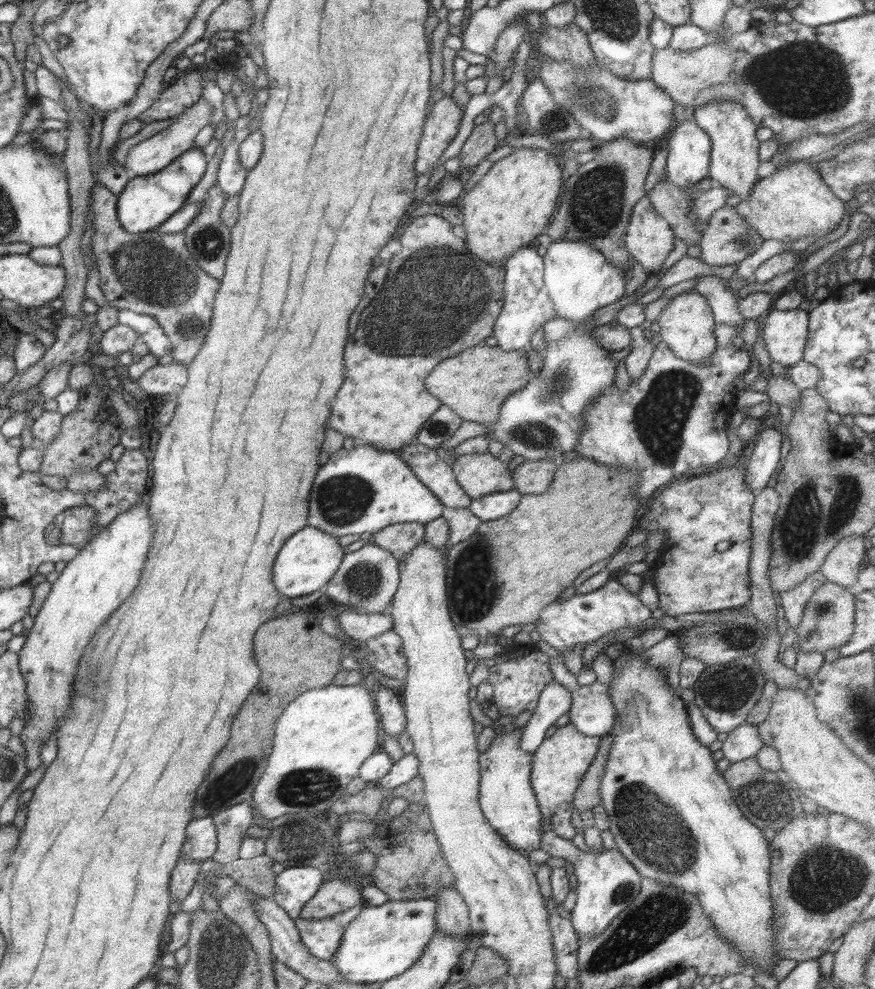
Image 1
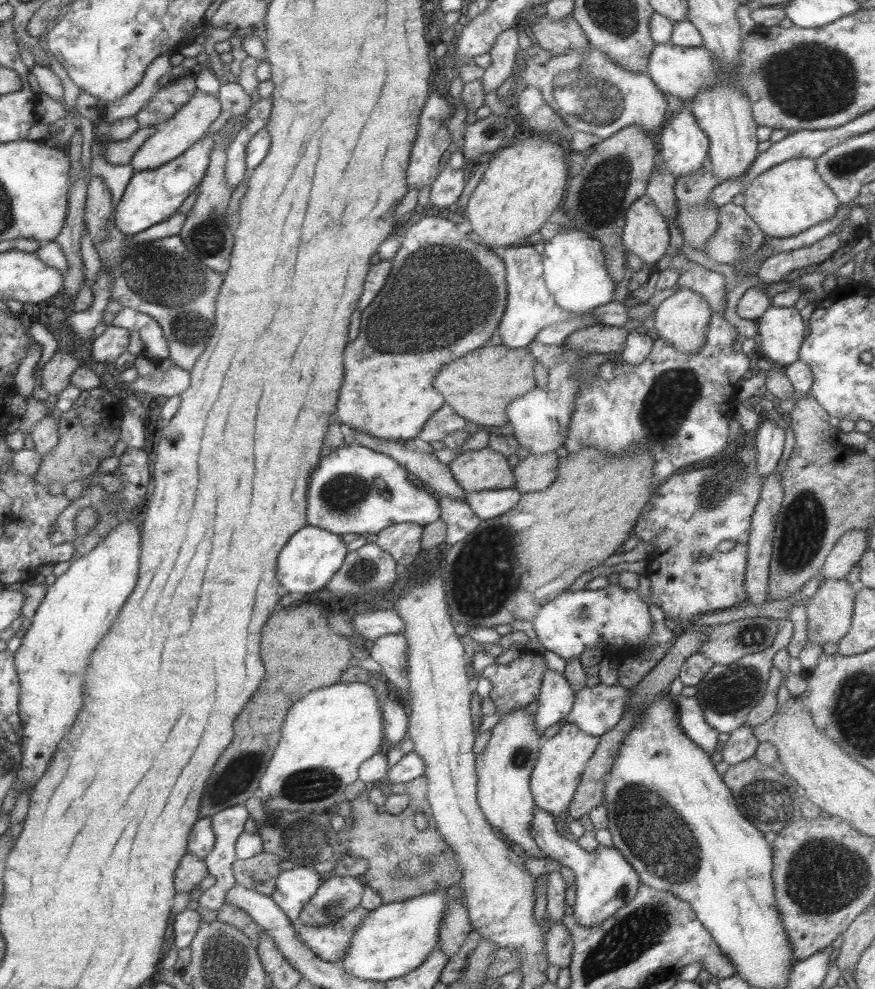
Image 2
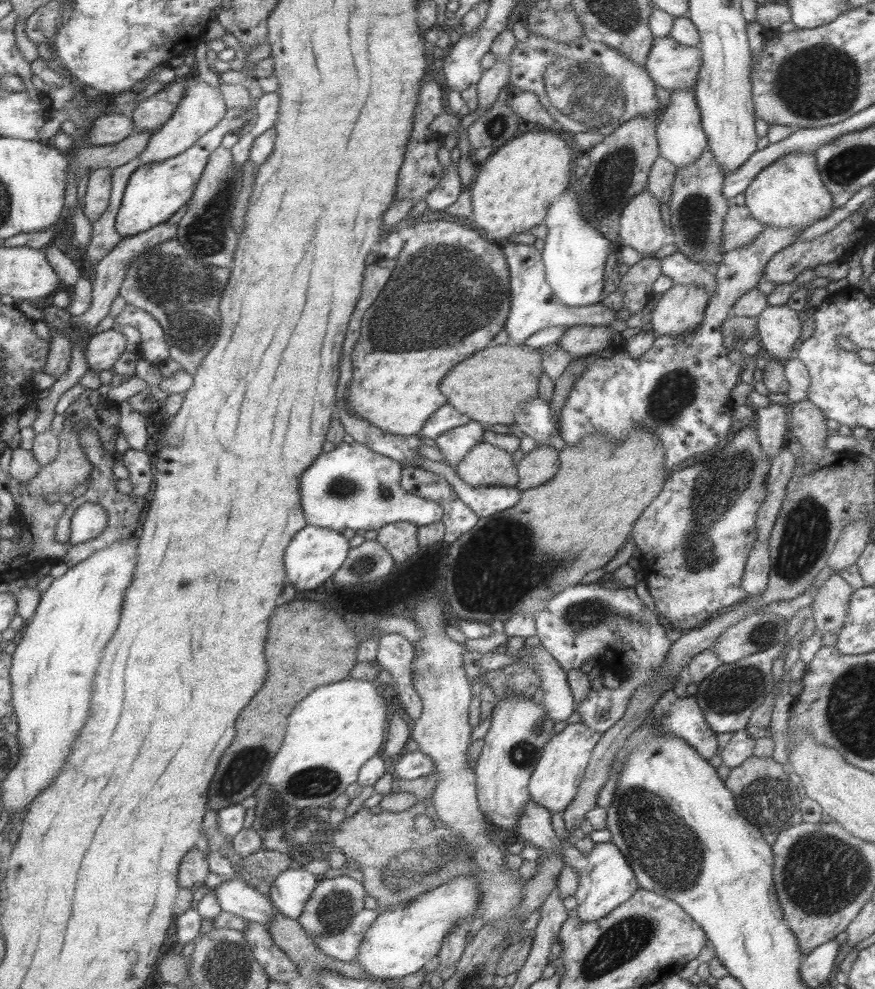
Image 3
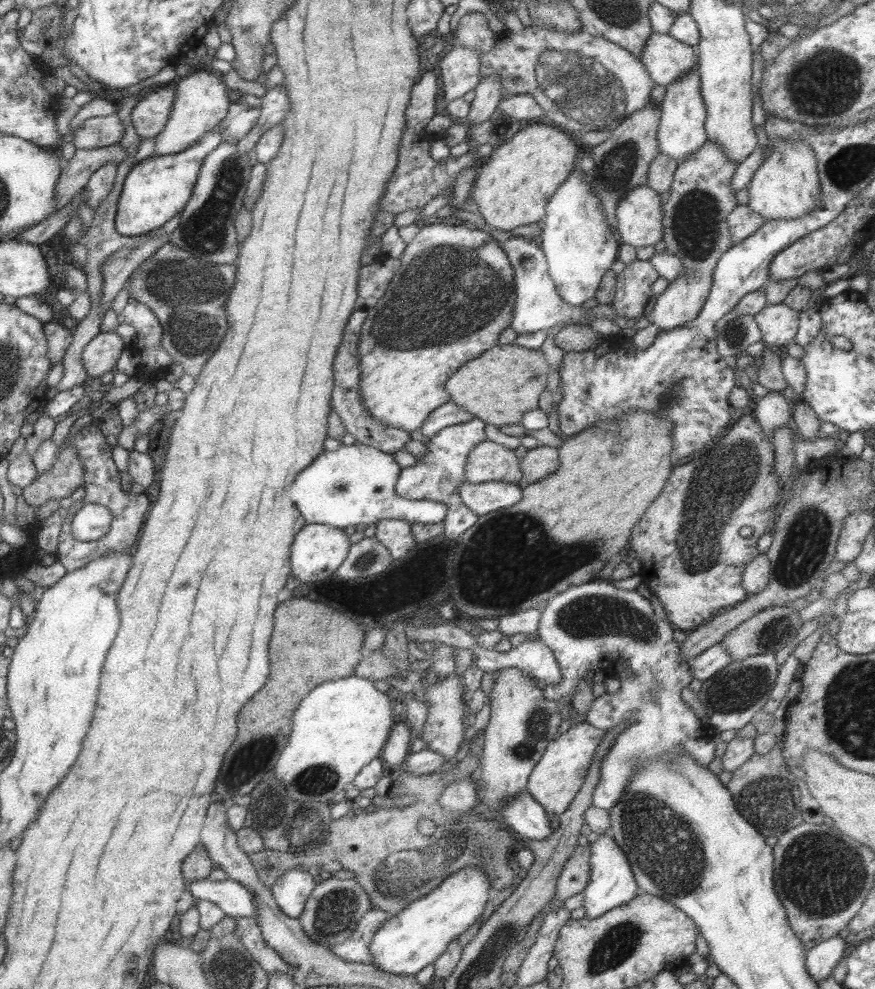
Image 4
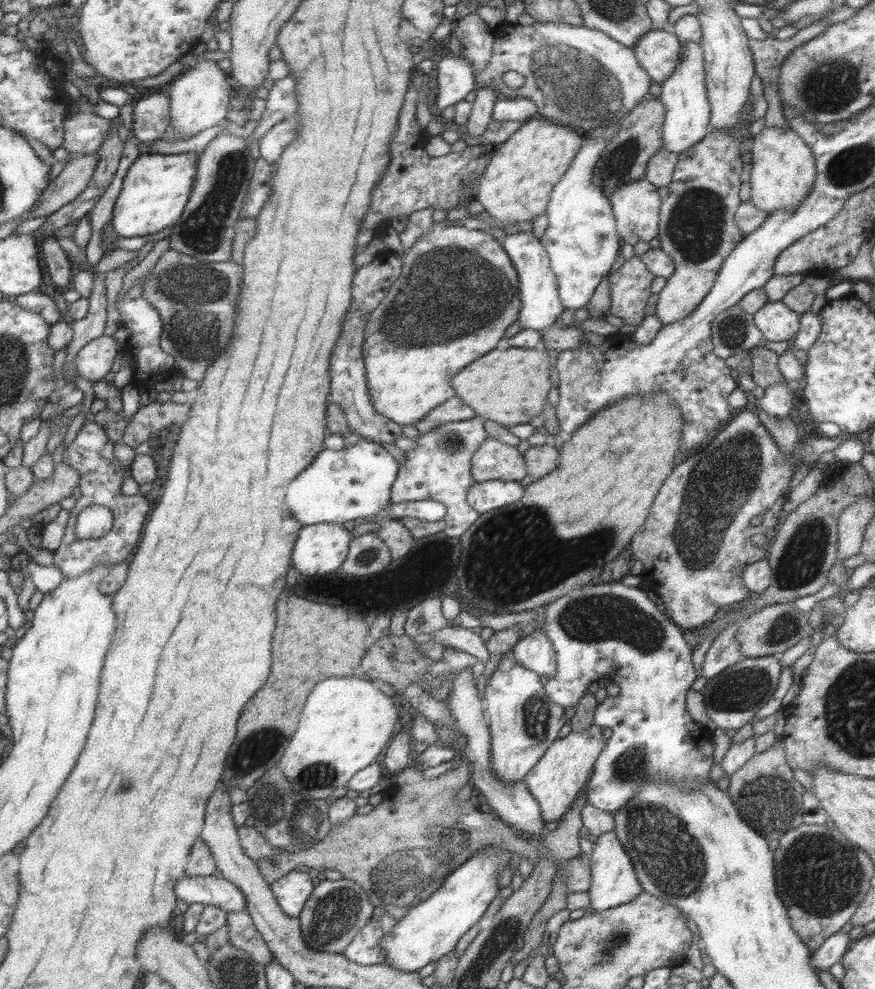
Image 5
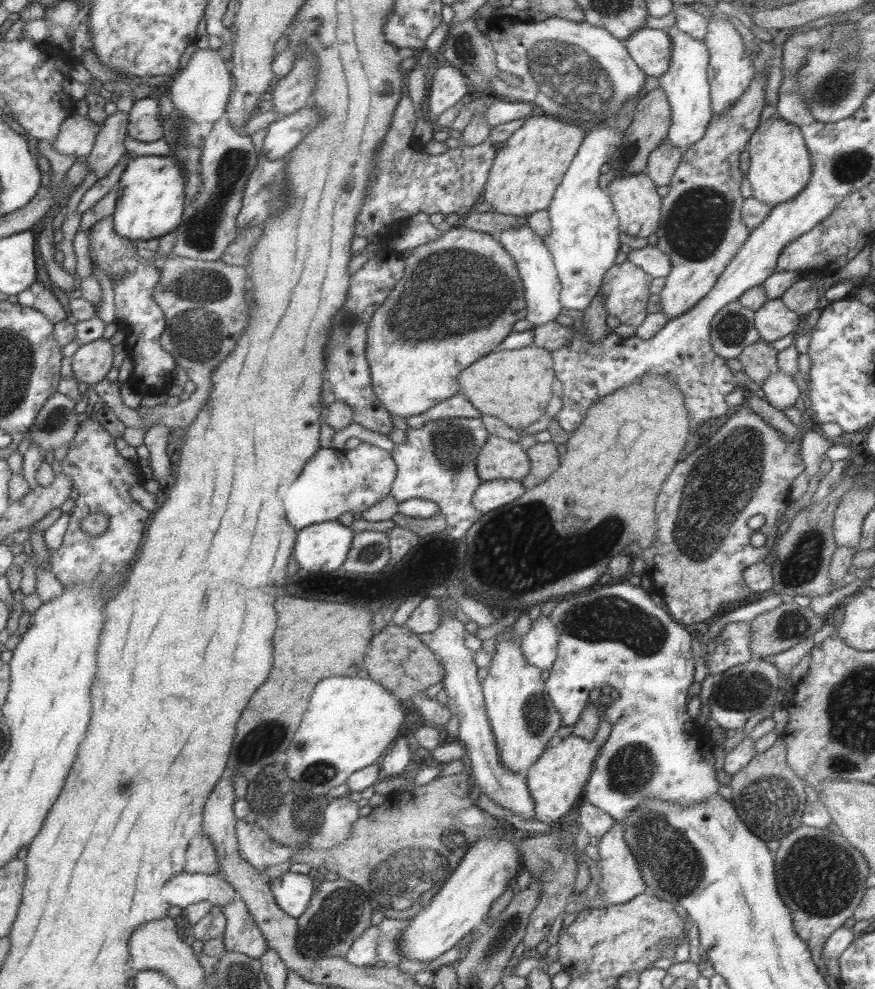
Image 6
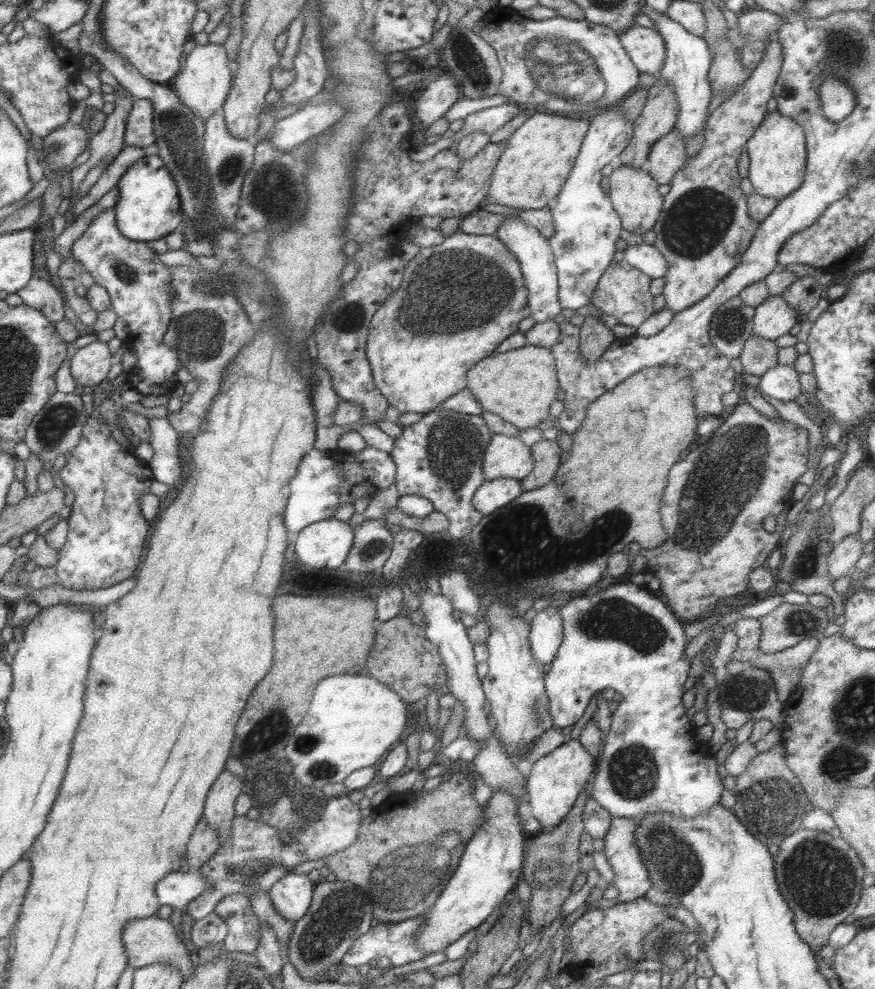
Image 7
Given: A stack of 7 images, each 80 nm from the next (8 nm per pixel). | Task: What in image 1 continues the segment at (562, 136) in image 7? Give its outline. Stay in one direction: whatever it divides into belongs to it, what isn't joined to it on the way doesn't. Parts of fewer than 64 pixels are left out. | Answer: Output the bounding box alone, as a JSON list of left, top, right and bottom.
[459,148,562,264]

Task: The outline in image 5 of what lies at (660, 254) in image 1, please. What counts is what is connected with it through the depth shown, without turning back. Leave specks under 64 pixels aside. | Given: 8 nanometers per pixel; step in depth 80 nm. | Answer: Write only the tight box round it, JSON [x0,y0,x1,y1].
[608,176,661,242]

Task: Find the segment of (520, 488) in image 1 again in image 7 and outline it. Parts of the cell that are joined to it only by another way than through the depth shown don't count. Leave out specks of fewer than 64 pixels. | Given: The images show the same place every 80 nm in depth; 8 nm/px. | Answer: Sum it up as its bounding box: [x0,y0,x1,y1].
[519,439,561,491]

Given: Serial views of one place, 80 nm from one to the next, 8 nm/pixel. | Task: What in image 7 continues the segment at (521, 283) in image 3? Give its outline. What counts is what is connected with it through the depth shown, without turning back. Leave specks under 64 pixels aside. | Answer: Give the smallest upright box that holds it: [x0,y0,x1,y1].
[494,217,561,322]

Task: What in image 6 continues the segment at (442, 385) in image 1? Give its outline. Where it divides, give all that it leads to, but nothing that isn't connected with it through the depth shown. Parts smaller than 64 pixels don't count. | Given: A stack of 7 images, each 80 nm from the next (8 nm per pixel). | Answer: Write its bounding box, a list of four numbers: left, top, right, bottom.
[458,344,555,432]

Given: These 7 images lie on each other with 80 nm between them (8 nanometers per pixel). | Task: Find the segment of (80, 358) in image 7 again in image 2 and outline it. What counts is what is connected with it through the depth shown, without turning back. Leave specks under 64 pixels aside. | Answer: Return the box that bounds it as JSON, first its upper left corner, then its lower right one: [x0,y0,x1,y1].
[90,326,129,364]

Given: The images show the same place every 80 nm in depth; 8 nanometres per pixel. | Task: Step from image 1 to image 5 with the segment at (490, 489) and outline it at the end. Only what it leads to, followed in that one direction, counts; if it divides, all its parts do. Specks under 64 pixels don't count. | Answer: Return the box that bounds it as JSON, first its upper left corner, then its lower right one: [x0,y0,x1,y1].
[471,438,525,482]

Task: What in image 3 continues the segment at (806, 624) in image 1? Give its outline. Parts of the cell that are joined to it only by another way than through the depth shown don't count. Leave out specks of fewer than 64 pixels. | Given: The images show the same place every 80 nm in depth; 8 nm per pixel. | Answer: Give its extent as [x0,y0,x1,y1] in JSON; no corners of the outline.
[812,573,854,636]

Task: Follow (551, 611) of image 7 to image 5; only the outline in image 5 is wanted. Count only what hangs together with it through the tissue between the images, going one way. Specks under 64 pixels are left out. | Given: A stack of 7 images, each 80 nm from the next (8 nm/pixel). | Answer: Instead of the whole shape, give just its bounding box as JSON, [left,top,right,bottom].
[511,628,555,676]

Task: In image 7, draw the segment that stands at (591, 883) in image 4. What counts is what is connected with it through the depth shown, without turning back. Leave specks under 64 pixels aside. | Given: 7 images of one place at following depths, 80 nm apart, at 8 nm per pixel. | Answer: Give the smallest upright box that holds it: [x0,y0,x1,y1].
[602,817,652,903]

